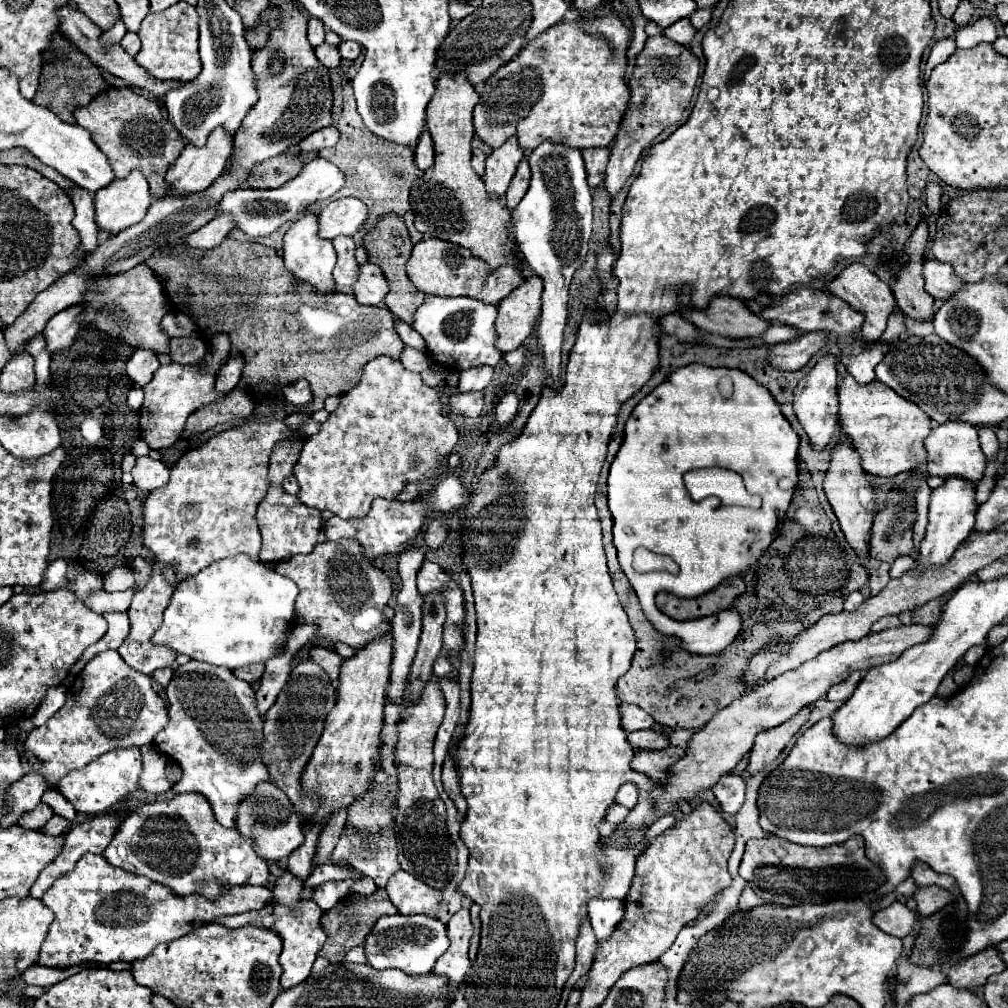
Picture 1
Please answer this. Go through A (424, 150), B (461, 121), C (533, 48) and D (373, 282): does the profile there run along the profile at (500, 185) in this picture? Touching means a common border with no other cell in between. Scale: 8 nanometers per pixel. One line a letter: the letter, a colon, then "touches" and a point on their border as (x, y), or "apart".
A: apart
B: touches (486, 190)
C: touches (516, 141)
D: apart

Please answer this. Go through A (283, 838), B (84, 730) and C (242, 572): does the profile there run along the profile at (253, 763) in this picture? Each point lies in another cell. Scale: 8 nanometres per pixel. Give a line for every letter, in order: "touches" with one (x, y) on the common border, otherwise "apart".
A: touches (248, 796)
B: touches (167, 718)
C: touches (211, 664)

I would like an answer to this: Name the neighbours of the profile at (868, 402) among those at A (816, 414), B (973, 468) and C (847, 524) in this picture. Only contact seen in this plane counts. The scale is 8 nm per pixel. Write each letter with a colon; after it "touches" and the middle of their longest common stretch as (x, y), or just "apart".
A: touches (838, 403)
B: touches (924, 447)
C: touches (856, 451)

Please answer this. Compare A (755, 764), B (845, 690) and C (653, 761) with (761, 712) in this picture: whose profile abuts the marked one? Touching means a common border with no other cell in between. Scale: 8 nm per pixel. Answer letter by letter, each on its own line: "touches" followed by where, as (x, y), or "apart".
A: touches (775, 726)
B: touches (841, 681)
C: touches (668, 770)

